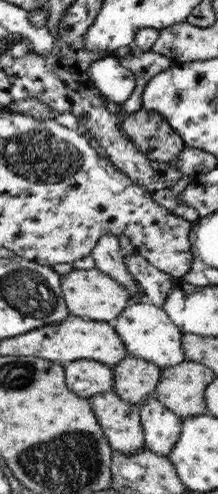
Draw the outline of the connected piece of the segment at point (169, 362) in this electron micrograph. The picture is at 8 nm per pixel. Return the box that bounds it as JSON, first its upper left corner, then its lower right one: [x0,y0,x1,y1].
[113,301,187,369]

